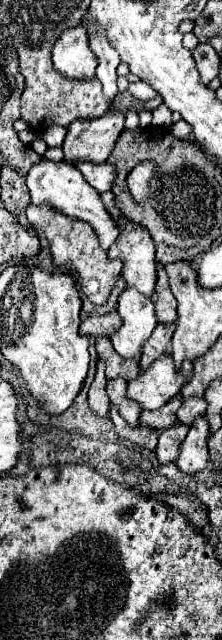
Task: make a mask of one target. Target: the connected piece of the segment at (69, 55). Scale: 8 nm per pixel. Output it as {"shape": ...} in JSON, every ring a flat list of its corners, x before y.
{"shape":[[85,26,67,28,53,46,53,64,55,68,69,78,85,80,95,76,97,60,89,48,89,38]]}

